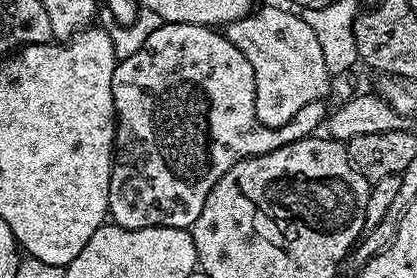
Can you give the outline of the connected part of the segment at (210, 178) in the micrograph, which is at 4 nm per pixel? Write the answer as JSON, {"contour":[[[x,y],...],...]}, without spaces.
{"contour":[[[160,23],[157,31],[153,31],[153,35],[149,35],[149,39],[145,39],[141,51],[133,51],[133,55],[129,55],[129,59],[116,64],[113,71],[113,103],[115,104],[117,124],[107,211],[114,224],[126,229],[144,229],[145,227],[190,229],[191,224],[197,219],[197,215],[201,215],[201,207],[205,207],[205,199],[209,199],[209,191],[213,191],[217,179],[221,179],[221,175],[225,175],[225,171],[229,171],[229,167],[233,167],[238,161],[243,161],[247,157],[265,155],[269,151],[277,151],[277,147],[285,147],[294,141],[318,134],[321,124],[326,122],[329,116],[328,106],[323,101],[314,101],[301,107],[301,111],[297,111],[297,115],[293,115],[293,119],[289,119],[289,123],[276,129],[265,127],[255,114],[255,76],[253,67],[249,67],[249,59],[245,59],[245,55],[241,55],[241,51],[237,47],[233,47],[233,43],[229,43],[226,32],[209,25],[190,25],[189,23]]]}

